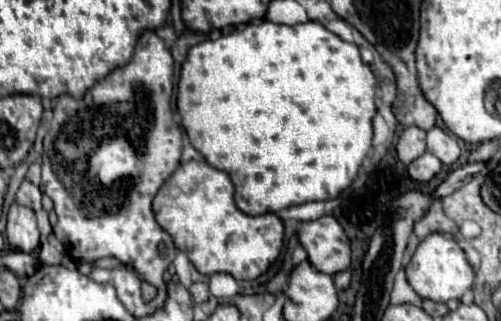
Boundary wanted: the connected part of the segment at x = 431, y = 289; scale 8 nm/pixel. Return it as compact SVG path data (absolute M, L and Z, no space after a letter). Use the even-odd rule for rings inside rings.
M442 233L428 235L412 255L410 263L406 265L406 279L412 285L412 289L424 297L438 303L446 303L450 299L460 299L464 291L468 291L474 283L474 271L464 255L464 251L458 247L458 243Z

